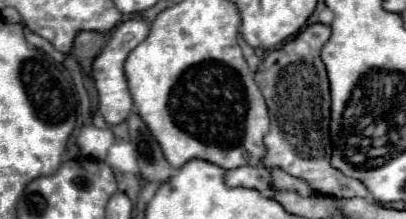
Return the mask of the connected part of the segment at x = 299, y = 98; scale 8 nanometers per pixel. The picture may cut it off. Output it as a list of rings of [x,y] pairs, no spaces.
[[[311,24],[305,30],[301,30],[295,38],[287,40],[281,48],[277,48],[265,56],[265,60],[261,62],[261,66],[255,74],[255,82],[263,92],[263,98],[267,102],[269,116],[271,116],[271,130],[265,134],[265,140],[263,140],[267,146],[267,158],[263,158],[263,166],[257,166],[257,168],[241,166],[241,168],[229,170],[227,172],[227,186],[247,186],[247,188],[257,188],[263,192],[271,186],[269,184],[271,182],[269,168],[279,166],[285,172],[289,172],[291,176],[307,180],[311,186],[315,186],[315,190],[323,190],[323,194],[333,194],[337,198],[355,198],[355,196],[367,198],[369,196],[369,190],[365,188],[365,184],[361,180],[349,178],[331,166],[333,148],[329,144],[329,130],[327,130],[327,122],[331,116],[331,92],[329,92],[327,70],[321,60],[321,48],[327,44],[329,36],[331,36],[329,26]]]

